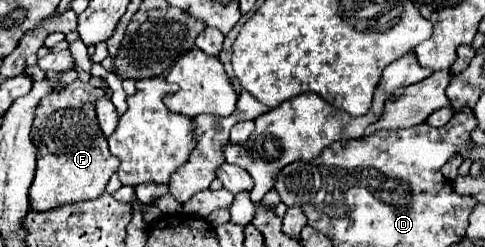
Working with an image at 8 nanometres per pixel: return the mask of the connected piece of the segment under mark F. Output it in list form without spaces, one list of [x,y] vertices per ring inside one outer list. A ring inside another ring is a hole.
[[[80,80],[64,86],[60,92],[46,94],[36,106],[32,124],[32,142],[38,150],[36,176],[30,186],[30,206],[36,212],[46,212],[62,204],[98,198],[116,172],[118,158],[110,154],[106,136],[102,134],[94,104],[104,98],[102,88],[94,88]]]

